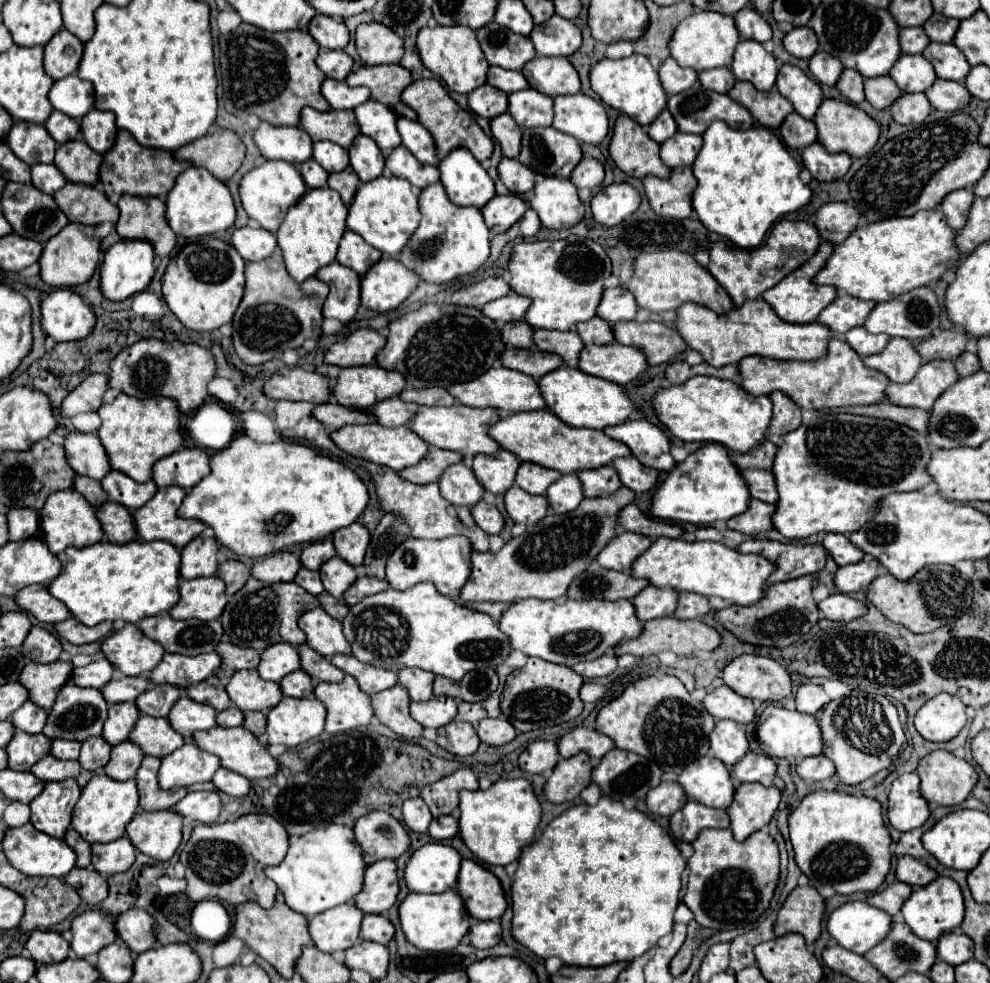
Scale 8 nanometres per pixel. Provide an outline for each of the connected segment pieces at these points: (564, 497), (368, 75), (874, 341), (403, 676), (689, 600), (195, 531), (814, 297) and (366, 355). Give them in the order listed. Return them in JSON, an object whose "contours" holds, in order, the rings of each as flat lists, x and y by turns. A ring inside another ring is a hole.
{"contours":[[[563,475,547,489,549,505,555,513,569,513,573,511,583,499,583,485,577,475]],[[375,65,375,67,361,67,347,77,349,87,369,87,371,97,381,101,391,109,399,109,397,113,407,119,417,119,415,111,401,103,401,91,411,83,411,73,401,65]],[[857,327,857,329,851,329,845,333,845,341,861,355,861,357,867,357,867,355,875,355,875,353,881,353,887,343,889,343,891,337,879,333,879,335,873,335,873,333,867,333,865,327]],[[403,669,397,673,399,683,407,687,413,701,427,701,433,697,435,673,423,669]],[[681,593,675,617,679,619,701,619,711,611,709,597,699,593]],[[163,487,155,497,135,511,135,525,139,527,139,537,145,541,165,539,183,549,191,539,201,535,207,525,197,519,181,519,177,509,185,497,181,487]],[[823,241,817,249,817,253,811,257,811,261,803,263,799,269,795,269,793,273,789,273,779,285,767,289,767,293,763,293,763,299,773,305,775,313,783,319,783,321,789,321,789,323,811,323,811,321,817,321,819,313,837,297,837,289,831,287,831,285,817,285,813,279,815,275,825,267,827,259,831,257,833,253,833,243,829,241]],[[357,329,349,337,331,345,325,353,325,363,339,367,355,367,355,365,371,365,377,359,379,349,383,349,387,339,379,335,375,329]]]}

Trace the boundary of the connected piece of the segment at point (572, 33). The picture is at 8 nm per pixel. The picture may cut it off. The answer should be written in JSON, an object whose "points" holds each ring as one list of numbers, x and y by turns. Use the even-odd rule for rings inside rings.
{"points":[[553,15,549,21,535,25,529,39,539,55,573,55,581,47,581,31,567,19]]}

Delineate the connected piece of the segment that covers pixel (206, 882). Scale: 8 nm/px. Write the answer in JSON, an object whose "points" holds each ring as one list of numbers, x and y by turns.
{"points":[[245,815,227,823,197,825,179,855,185,865,185,899,191,903,219,899,229,905,255,901,269,909,275,903,277,885,265,877,263,867,281,863,287,847,287,831,271,815]]}

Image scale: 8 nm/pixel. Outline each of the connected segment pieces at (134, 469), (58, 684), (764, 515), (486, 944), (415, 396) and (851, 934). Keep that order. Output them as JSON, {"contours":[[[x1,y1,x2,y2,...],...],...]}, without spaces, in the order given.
{"contours":[[[119,393,111,403,99,407,101,429,99,439,109,455,111,467,129,475,137,483,145,483,153,475,153,465,183,447,183,431,179,425,179,407,171,397,137,399]],[[29,661,21,673,21,685,31,693,31,701,43,709,51,709,55,703,57,691,71,679,73,663,71,661,53,661,53,663,35,663]],[[753,499,747,513,741,513,739,517,733,517,731,521,727,521,727,527,745,535,757,535,773,527,773,521,771,521,773,513,775,513,775,505]],[[473,921,469,929,469,943,477,949,489,949,501,939,501,925,497,921]],[[427,387,427,389,405,389,399,395,403,401,417,405,455,405,457,399,445,387]],[[851,901,829,915,827,931,841,947,863,955,887,935,891,921,893,917,887,917,881,909,865,901]]]}

